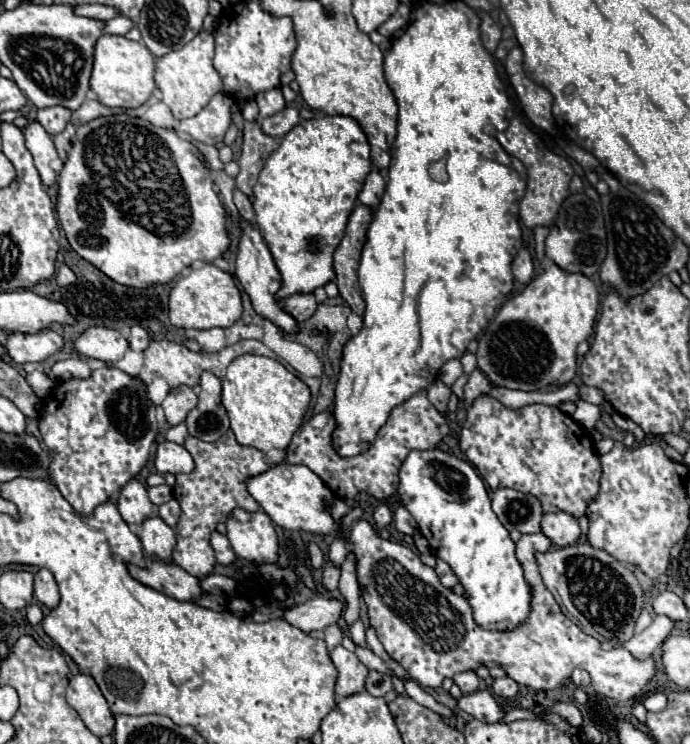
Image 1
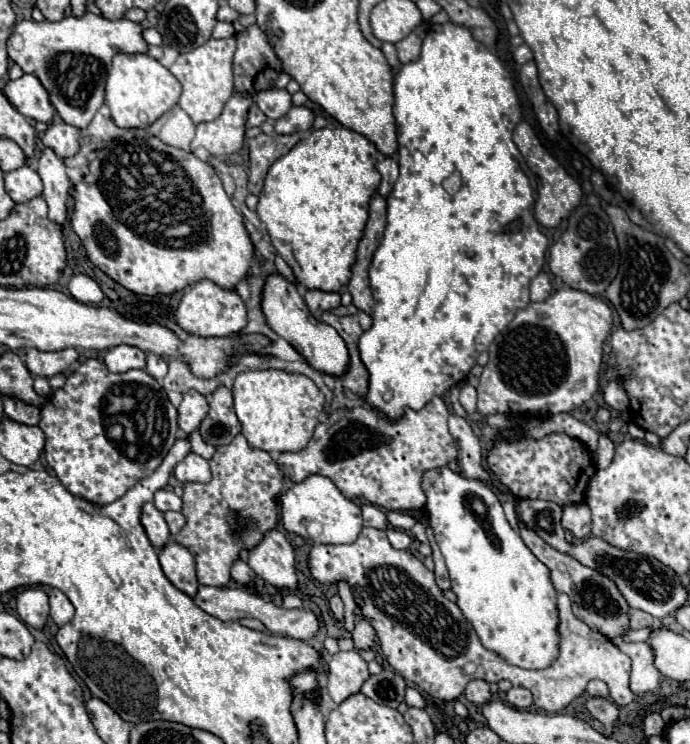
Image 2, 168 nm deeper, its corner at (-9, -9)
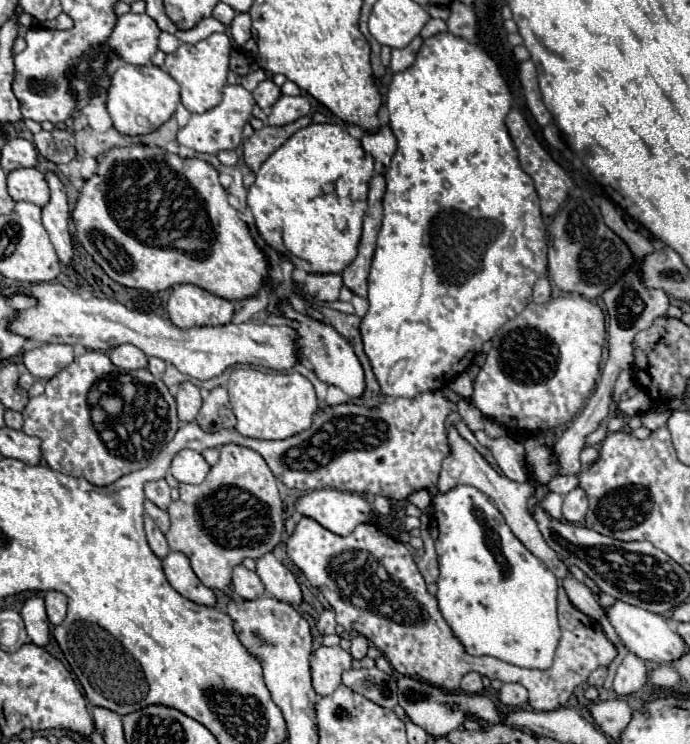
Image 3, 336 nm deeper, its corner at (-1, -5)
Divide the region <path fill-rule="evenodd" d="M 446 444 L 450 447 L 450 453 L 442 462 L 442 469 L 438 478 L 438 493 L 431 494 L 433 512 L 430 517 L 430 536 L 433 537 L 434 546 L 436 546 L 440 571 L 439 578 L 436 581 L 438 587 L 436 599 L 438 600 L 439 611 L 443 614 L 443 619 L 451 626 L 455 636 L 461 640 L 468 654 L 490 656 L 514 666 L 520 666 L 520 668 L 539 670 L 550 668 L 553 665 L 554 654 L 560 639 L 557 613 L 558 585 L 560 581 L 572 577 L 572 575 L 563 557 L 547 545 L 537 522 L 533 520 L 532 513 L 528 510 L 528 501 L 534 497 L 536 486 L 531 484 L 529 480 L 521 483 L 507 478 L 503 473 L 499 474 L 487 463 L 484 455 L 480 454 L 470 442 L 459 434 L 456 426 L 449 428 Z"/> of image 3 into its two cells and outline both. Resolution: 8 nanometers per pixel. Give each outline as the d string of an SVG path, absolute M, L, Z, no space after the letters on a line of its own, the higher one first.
M456 426L449 428L446 444L450 447L450 453L442 462L442 469L438 478L438 493L445 493L447 490L450 490L450 488L454 488L458 485L468 485L478 488L478 490L486 494L495 504L496 508L499 509L507 526L509 526L515 537L521 541L521 544L523 544L533 556L539 558L539 560L553 572L559 582L565 580L567 577L572 577L568 564L560 554L557 554L553 548L547 545L537 522L533 520L532 513L528 510L528 501L534 497L536 486L531 484L529 480L521 483L514 481L514 479L507 478L503 473L499 474L487 463L484 455L480 454L470 442L459 434Z
M458 485L445 493L432 493L430 536L439 565L436 599L443 619L473 656L490 656L520 668L545 670L553 665L560 639L557 613L559 581L511 532L495 504L478 488Z

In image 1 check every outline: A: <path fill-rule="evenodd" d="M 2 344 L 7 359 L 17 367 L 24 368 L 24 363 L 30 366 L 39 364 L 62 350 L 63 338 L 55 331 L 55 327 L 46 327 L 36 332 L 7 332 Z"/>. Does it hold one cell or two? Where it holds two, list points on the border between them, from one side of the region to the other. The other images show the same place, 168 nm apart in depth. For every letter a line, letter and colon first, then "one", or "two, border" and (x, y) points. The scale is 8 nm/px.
A: one

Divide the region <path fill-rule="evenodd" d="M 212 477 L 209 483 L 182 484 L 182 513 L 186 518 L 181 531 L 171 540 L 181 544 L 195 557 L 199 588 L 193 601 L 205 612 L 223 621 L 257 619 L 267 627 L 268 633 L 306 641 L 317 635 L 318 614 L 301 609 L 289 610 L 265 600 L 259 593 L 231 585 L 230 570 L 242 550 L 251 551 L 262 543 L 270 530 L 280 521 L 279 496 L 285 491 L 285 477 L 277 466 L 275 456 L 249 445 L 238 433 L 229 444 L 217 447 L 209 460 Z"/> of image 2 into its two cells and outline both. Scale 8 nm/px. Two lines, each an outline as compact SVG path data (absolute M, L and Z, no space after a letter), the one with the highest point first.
M242 433L229 444L217 447L208 461L212 472L209 483L182 484L182 513L186 523L171 540L194 555L200 585L228 587L232 584L231 567L241 551L251 551L262 543L267 532L276 529L280 521L278 499L285 491L286 480L275 456L253 448Z
M199 585L197 594L193 597L195 604L205 612L223 621L239 621L243 618L257 619L267 627L268 633L282 635L284 637L295 638L306 641L317 635L319 630L318 614L301 609L289 610L277 606L271 599L265 600L259 593L248 592L244 587L231 585L228 587L212 587Z

